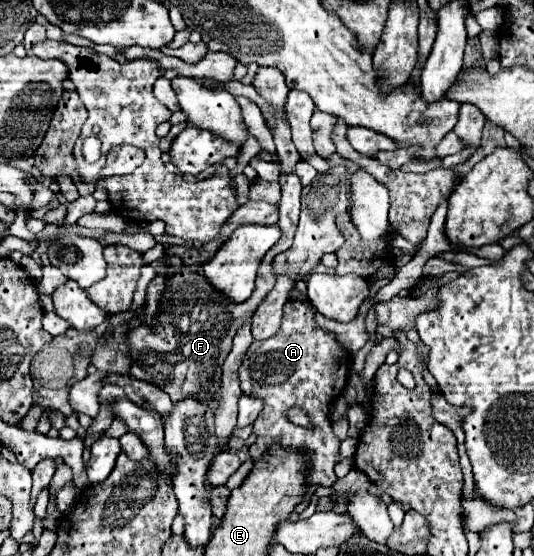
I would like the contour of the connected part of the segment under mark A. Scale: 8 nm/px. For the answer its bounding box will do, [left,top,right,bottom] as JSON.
[239,300,349,486]

